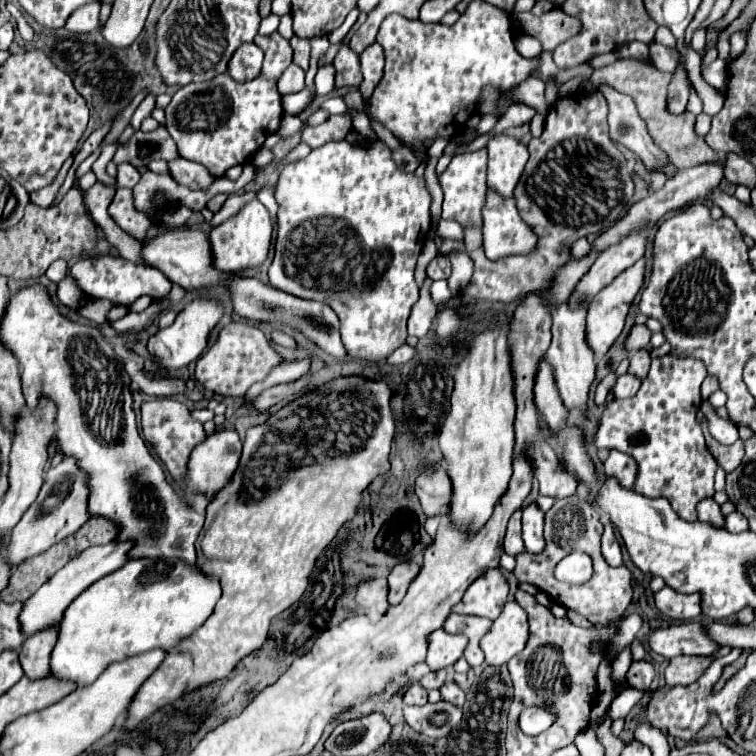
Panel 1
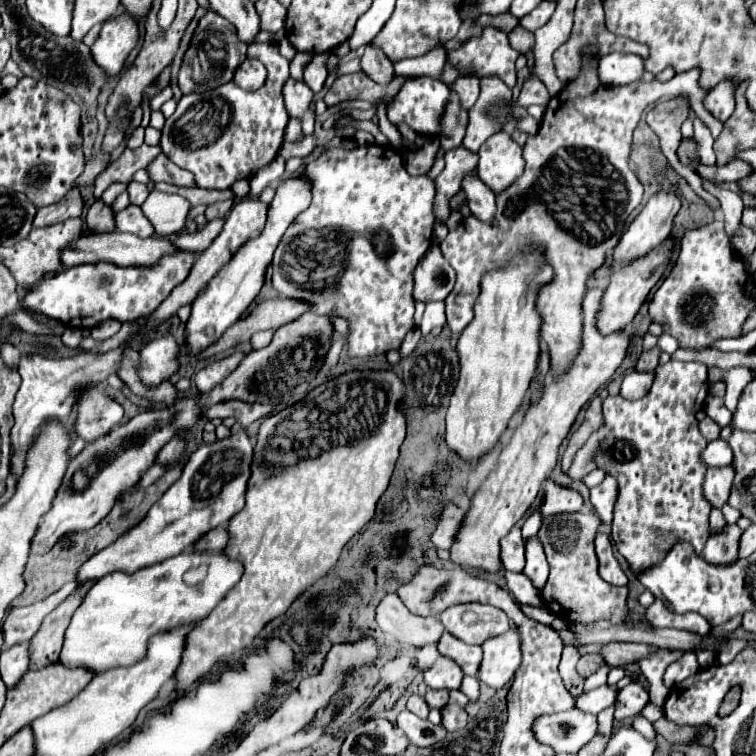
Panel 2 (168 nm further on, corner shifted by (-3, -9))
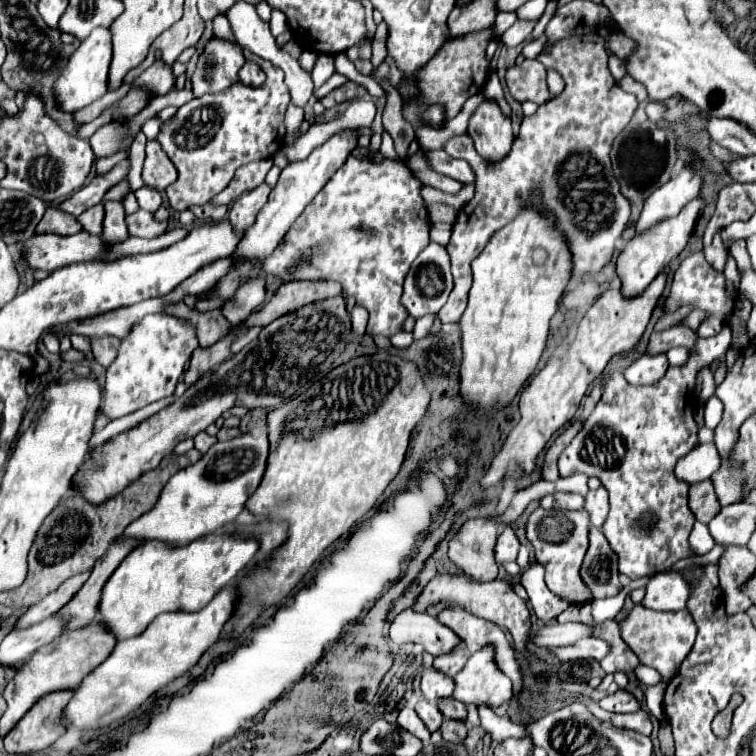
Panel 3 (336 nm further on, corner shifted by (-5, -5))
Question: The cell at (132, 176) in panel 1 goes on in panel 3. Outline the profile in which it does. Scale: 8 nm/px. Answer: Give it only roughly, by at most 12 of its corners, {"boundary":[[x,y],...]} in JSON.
{"boundary":[[144,186],[136,192],[142,210],[156,212],[162,204],[158,190]]}

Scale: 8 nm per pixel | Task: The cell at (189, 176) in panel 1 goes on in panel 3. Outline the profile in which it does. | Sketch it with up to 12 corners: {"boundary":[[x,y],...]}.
{"boundary":[[158,140],[146,142],[144,184],[164,190],[178,172]]}

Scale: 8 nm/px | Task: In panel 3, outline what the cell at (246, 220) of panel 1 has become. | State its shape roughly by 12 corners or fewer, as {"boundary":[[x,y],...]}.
{"boundary":[[270,186],[244,192],[230,208],[236,230],[250,228],[268,202]]}

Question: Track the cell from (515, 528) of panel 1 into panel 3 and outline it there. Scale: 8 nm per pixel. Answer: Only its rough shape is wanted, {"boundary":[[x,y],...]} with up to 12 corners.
{"boundary":[[512,528],[498,536],[496,562],[514,562],[520,542]]}

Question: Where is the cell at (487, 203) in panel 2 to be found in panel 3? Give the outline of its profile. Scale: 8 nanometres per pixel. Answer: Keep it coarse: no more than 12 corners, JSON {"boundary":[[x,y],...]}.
{"boundary":[[426,150],[428,166],[462,184],[474,182],[464,160],[450,158],[444,150]]}

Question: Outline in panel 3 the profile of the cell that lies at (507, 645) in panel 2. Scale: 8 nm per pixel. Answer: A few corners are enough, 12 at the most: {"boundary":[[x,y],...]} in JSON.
{"boundary":[[492,646],[474,652],[454,676],[452,698],[494,710],[512,682],[494,664]]}

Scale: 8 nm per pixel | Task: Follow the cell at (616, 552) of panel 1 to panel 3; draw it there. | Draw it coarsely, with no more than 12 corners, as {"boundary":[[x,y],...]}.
{"boundary":[[598,528],[580,578],[592,600],[616,596],[618,558]]}

